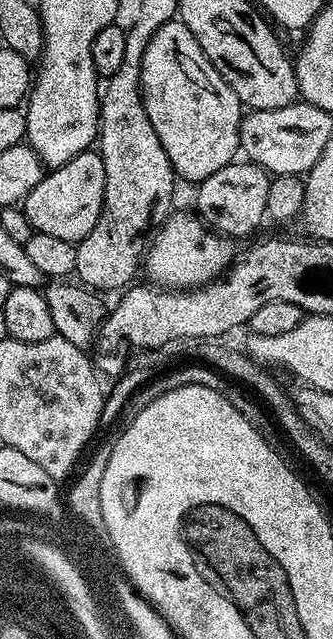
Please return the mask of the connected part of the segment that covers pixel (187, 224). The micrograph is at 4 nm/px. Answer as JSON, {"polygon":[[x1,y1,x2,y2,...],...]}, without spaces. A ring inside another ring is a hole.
{"polygon":[[175,211,158,226,159,234,146,246,141,265,147,268,146,280,164,289,193,289,208,285,223,276,233,264,236,256,230,240,209,231,194,212]]}

